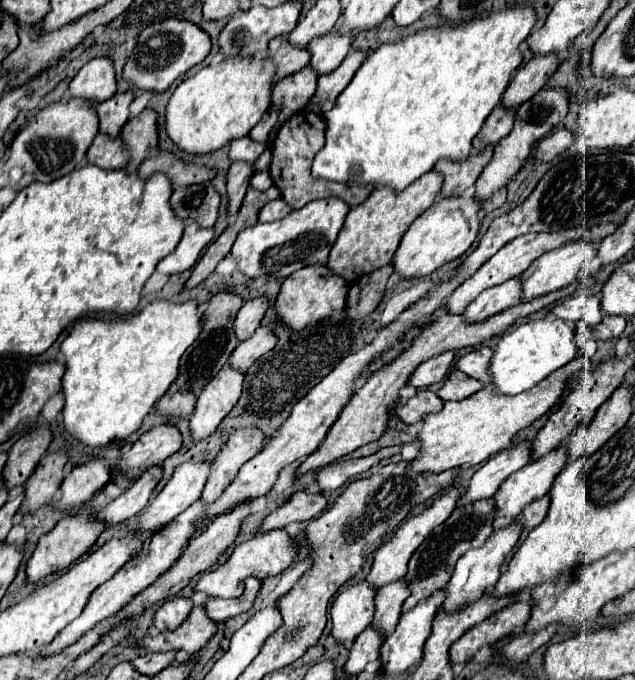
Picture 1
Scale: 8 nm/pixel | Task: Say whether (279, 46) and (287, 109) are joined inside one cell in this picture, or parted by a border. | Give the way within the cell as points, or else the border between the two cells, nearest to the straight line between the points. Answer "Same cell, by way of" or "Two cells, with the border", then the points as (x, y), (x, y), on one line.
Two cells, with the border (273, 84), (276, 84), (280, 79), (284, 79), (284, 77), (292, 73), (296, 73), (296, 71), (300, 71), (300, 69), (304, 69), (309, 64)

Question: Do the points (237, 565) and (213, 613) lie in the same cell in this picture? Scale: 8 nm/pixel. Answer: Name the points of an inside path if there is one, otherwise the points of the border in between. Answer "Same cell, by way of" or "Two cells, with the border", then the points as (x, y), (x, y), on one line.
Two cells, with the border (209, 597), (219, 597), (222, 599), (238, 598), (243, 593), (244, 581), (248, 579), (248, 577), (254, 576), (261, 580)

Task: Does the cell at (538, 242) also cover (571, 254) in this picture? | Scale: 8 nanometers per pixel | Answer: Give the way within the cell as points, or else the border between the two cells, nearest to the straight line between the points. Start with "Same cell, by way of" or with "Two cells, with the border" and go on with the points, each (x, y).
Two cells, with the border (518, 278), (538, 257), (552, 252), (554, 249), (559, 249), (564, 245), (572, 244), (572, 241), (584, 240), (588, 243)

